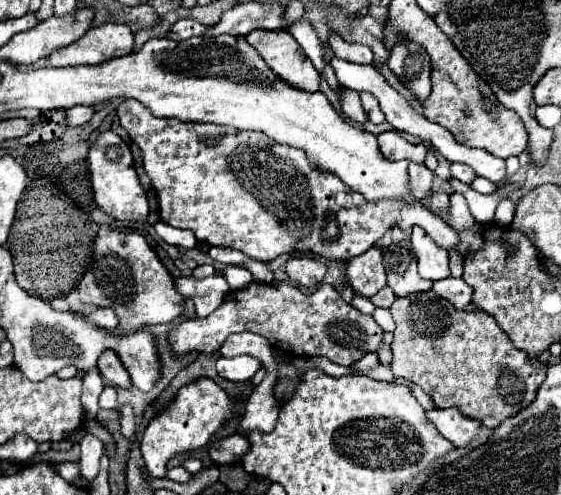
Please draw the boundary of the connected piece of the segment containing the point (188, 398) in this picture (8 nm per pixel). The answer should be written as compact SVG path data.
M202 377L202 379L186 385L184 389L180 389L178 395L174 397L172 405L164 413L160 413L154 421L148 423L148 427L144 431L144 439L140 441L140 451L146 461L148 475L154 479L166 477L166 467L164 467L166 461L172 459L176 453L204 447L210 441L210 437L220 427L224 427L228 417L232 417L232 411L244 413L244 403L230 401L226 391L220 389L212 379Z

